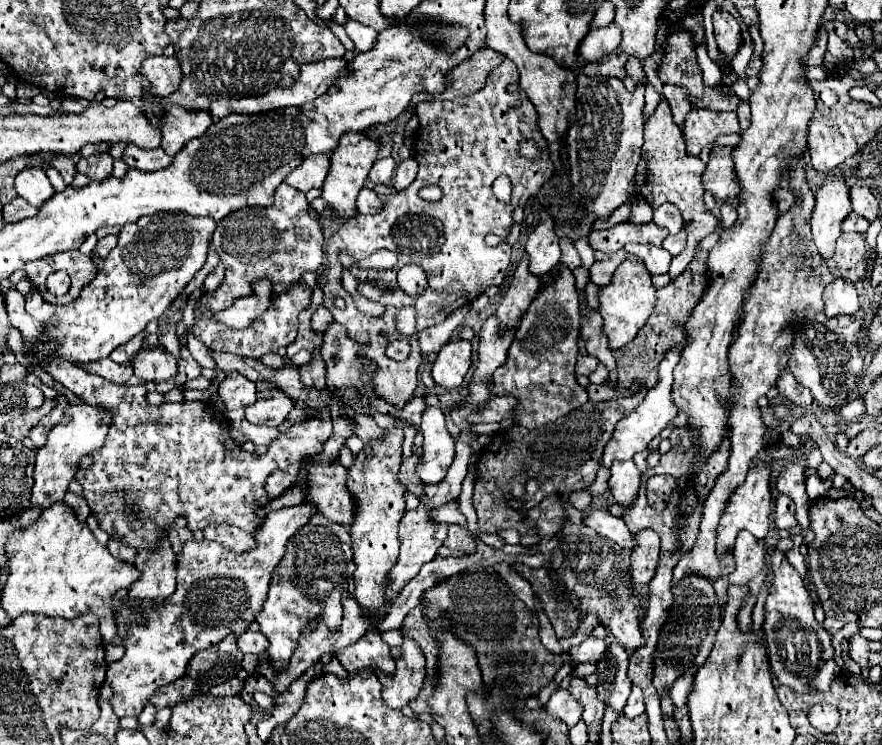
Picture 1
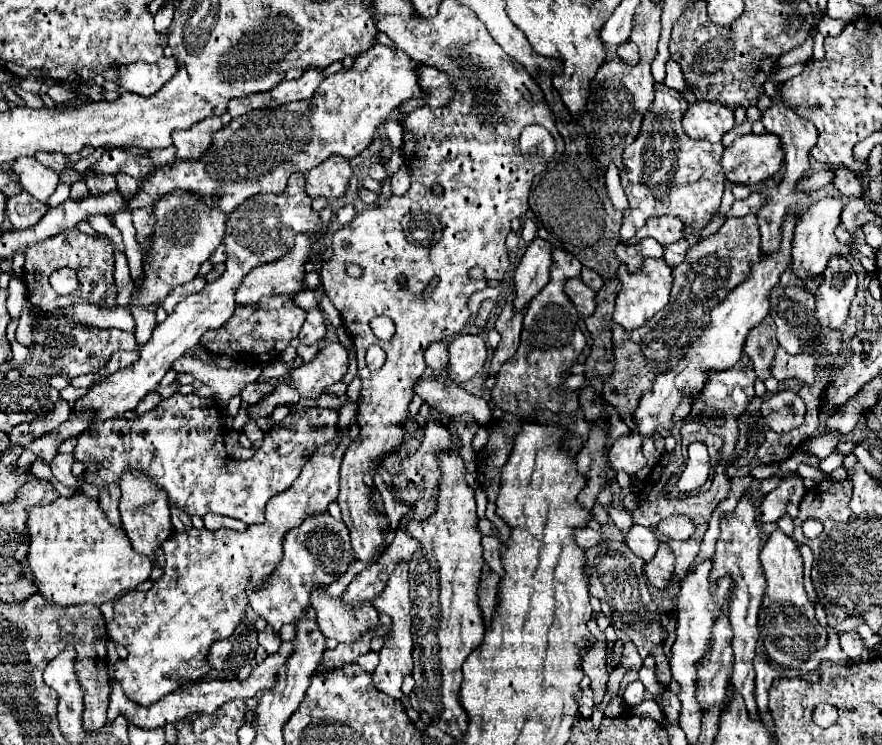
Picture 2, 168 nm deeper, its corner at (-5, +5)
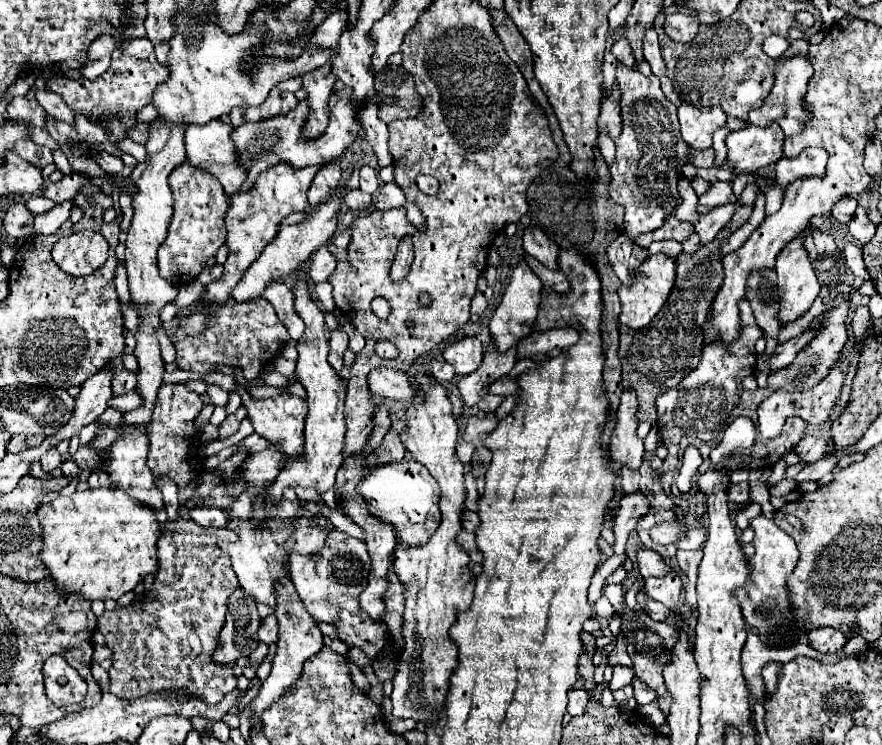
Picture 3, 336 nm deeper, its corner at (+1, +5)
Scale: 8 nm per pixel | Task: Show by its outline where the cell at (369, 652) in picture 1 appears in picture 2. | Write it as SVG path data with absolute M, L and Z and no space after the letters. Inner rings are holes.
M324 589L312 593L310 605L318 613L320 631L326 637L336 639L338 643L360 641L372 627L378 625L378 611L372 605L362 605L360 611L350 611L348 605L340 603L334 597L328 597Z

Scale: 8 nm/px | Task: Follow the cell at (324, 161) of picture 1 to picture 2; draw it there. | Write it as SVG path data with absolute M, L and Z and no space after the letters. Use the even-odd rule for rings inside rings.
M332 155L318 167L306 171L306 191L310 197L340 197L352 179L352 167L346 157Z

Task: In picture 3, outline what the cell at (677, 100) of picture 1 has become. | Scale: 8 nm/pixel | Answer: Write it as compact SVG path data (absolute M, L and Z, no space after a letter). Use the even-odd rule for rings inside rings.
M646 29L646 37L642 41L642 53L644 59L650 63L654 75L664 75L664 59L660 55L660 45L658 45L658 35L654 29Z

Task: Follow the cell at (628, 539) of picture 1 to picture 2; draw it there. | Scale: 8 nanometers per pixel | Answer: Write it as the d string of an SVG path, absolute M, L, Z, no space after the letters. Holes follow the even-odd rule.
M632 525L630 531L624 535L624 541L644 561L650 561L652 555L656 553L656 549L658 549L656 535L652 533L652 529L642 527L642 525Z

